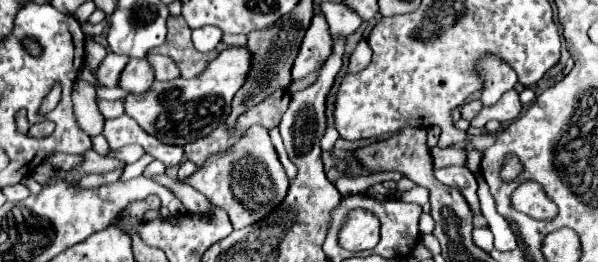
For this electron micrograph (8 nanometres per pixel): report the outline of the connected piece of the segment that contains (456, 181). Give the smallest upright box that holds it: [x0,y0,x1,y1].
[434,167,488,229]

